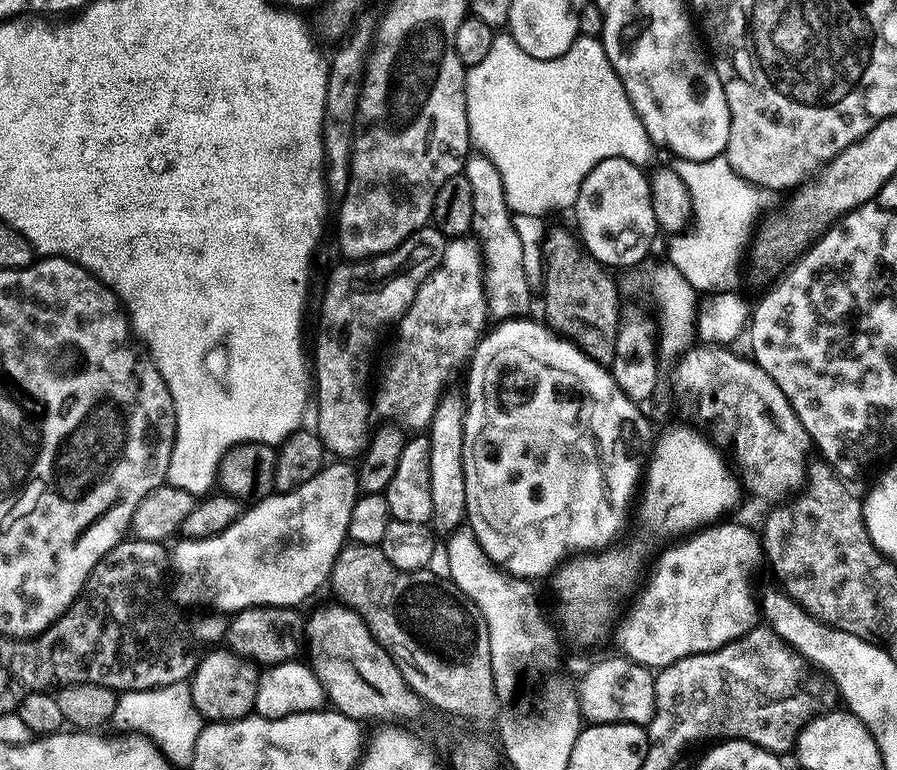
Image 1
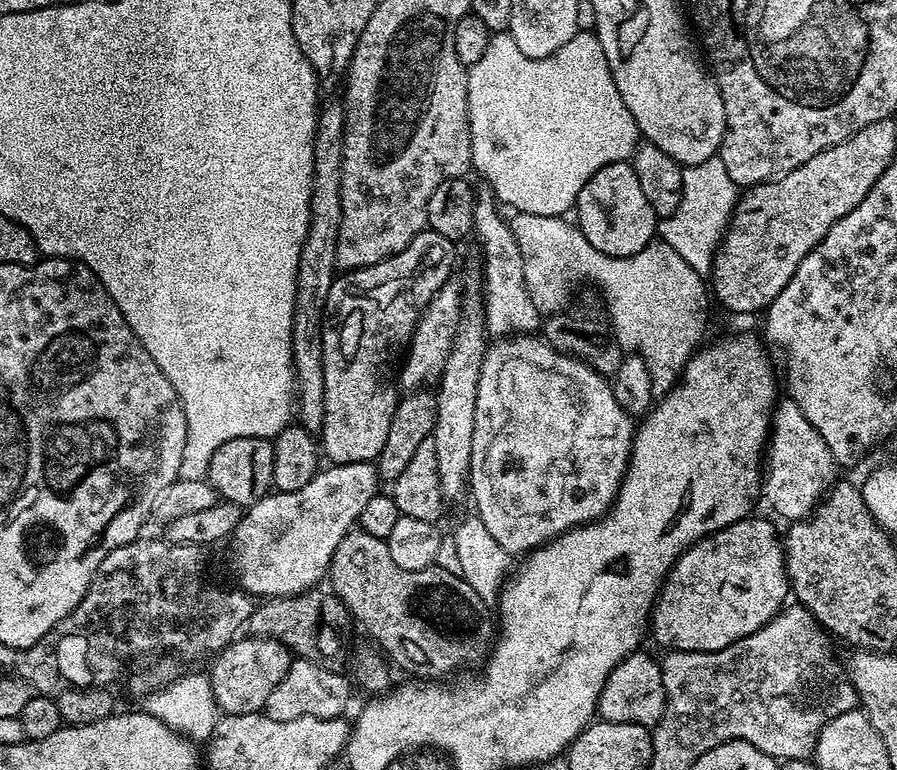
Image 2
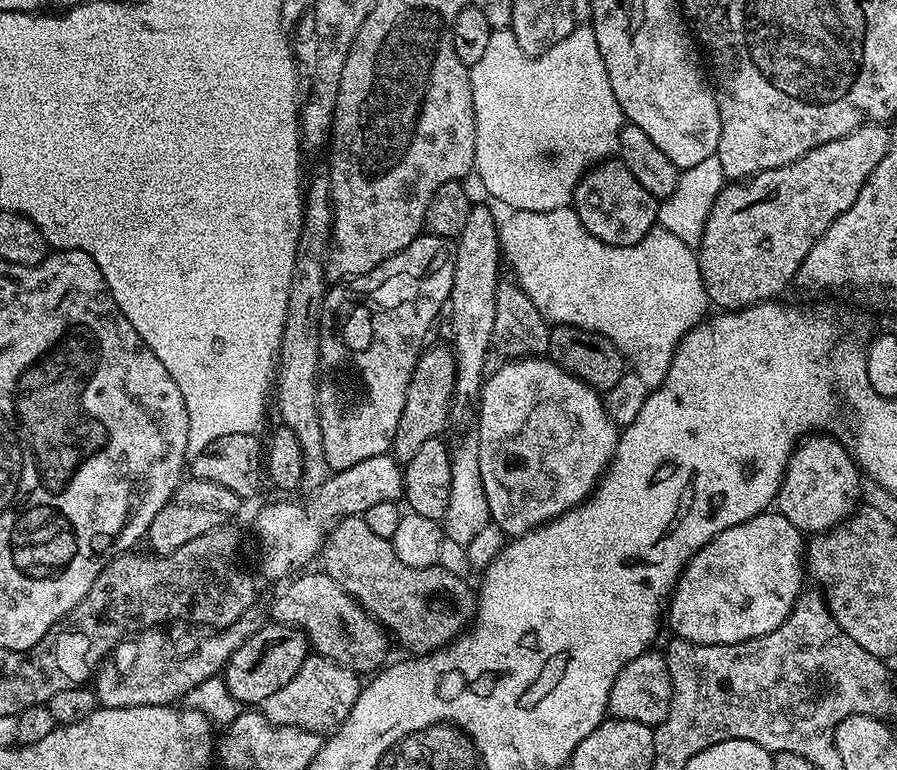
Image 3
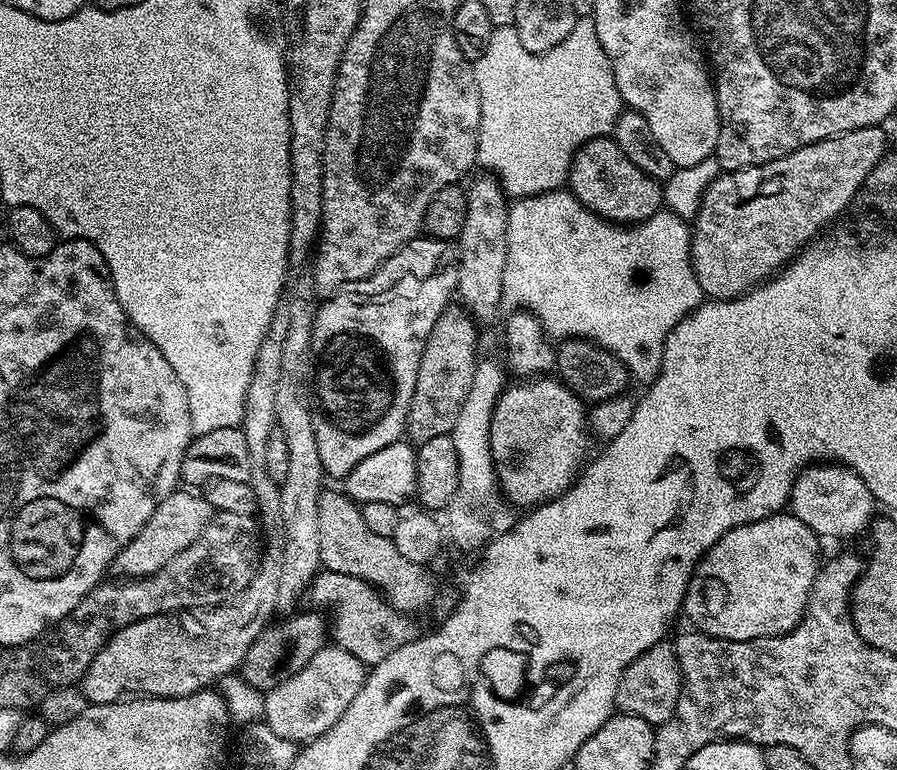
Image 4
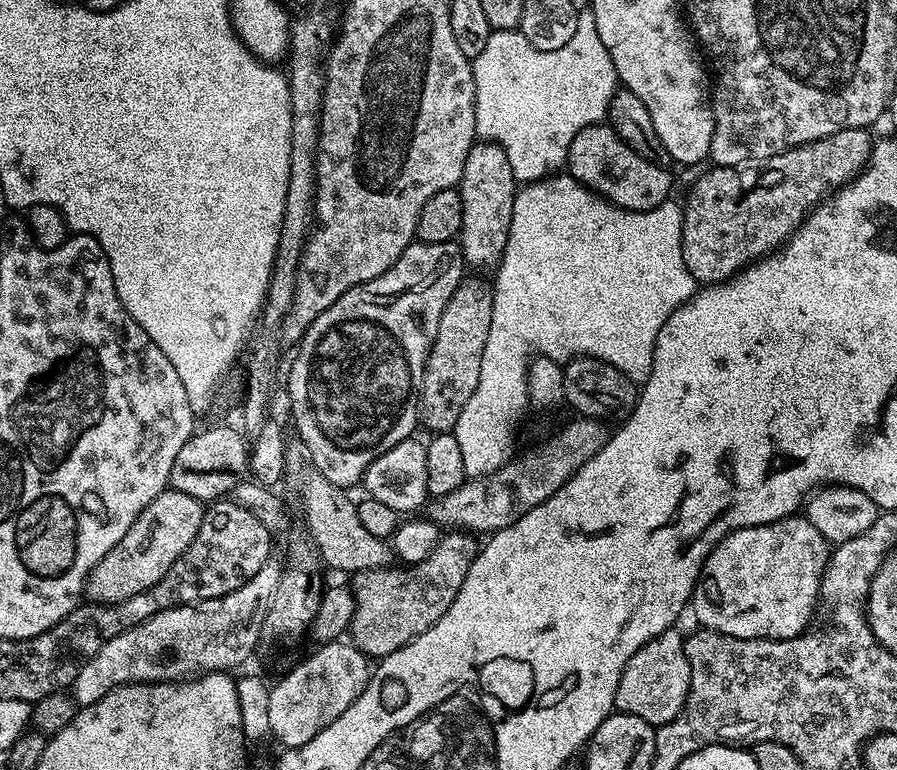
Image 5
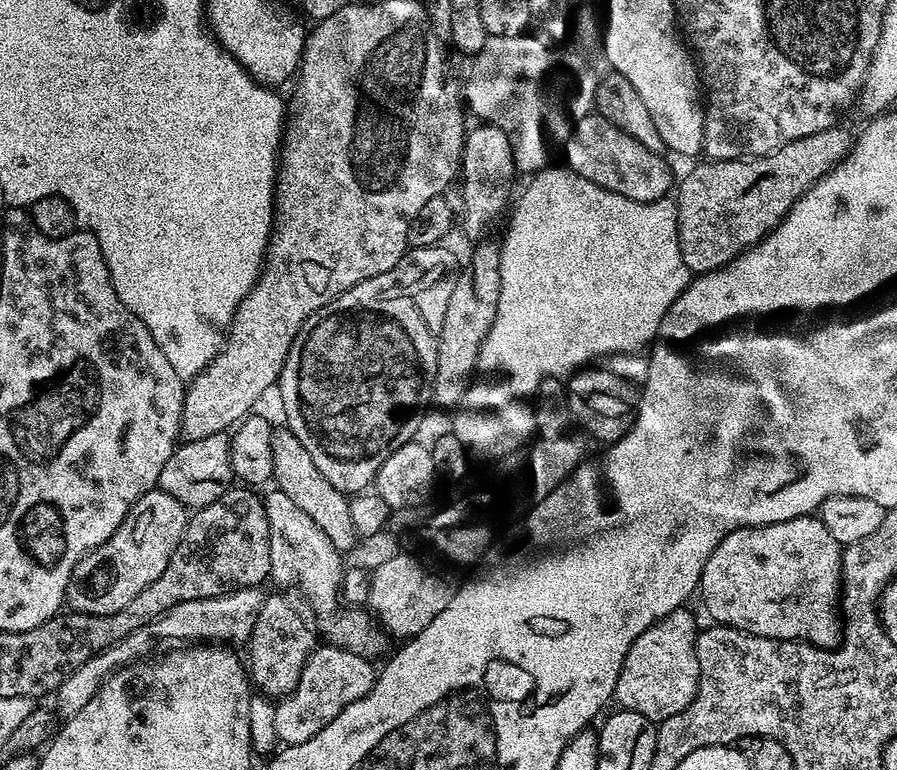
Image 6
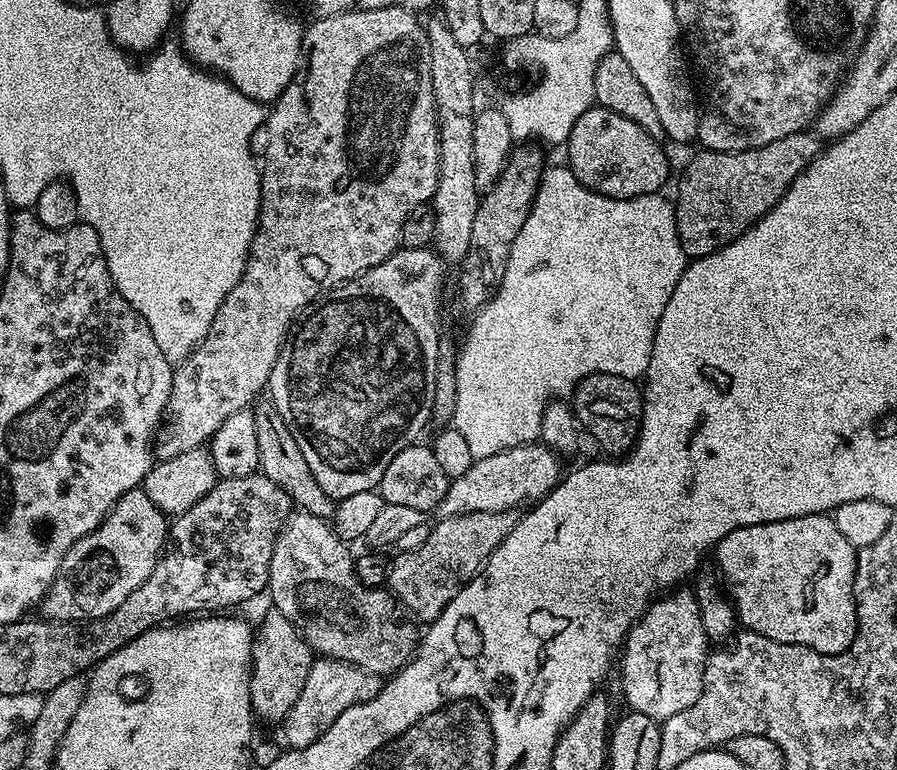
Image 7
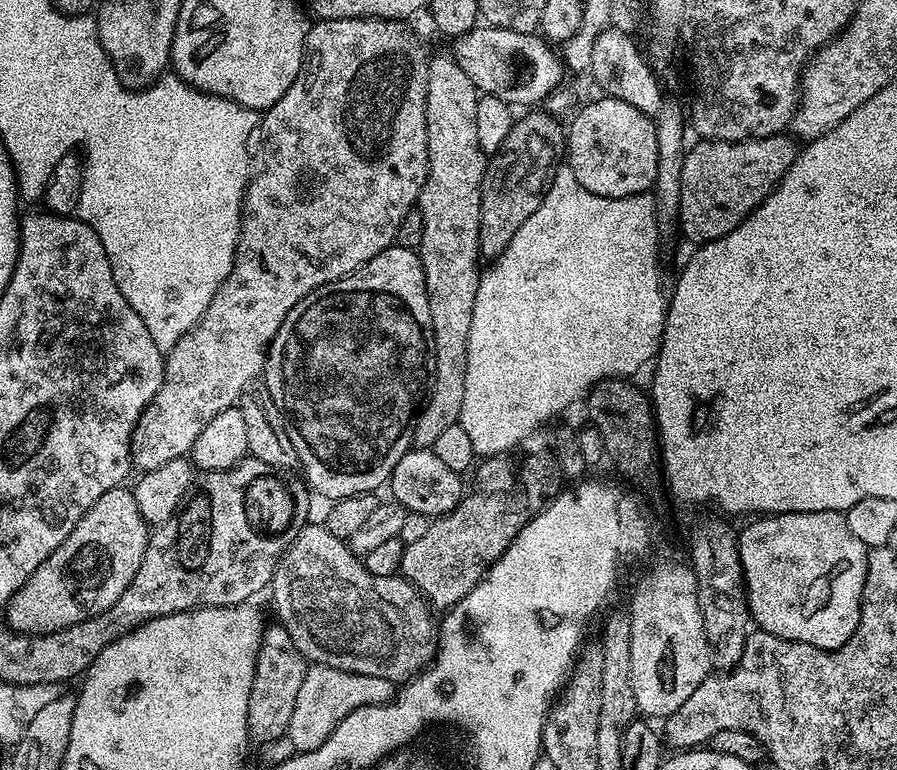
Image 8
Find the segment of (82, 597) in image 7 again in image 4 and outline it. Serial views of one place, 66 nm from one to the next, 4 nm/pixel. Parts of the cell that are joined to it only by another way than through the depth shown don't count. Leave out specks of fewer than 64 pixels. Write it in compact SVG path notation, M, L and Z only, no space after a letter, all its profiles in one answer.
M177 490L171 492L162 502L156 505L154 514L150 514L150 519L146 521L146 526L134 534L134 538L127 544L124 549L112 561L111 571L117 572L120 578L143 578L153 576L170 558L178 558L190 542L206 530L206 526L211 522L214 515L214 509L210 502L203 495L195 496L192 492L183 492Z

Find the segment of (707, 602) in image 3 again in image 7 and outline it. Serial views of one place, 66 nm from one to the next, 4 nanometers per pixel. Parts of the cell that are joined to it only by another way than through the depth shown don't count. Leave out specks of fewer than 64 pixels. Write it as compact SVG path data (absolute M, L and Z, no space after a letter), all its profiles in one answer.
M821 514L819 516L799 516L789 520L779 520L778 522L766 522L765 524L755 524L734 530L726 534L714 549L716 564L720 567L720 572L724 575L724 580L728 583L726 587L730 603L736 609L736 619L747 631L757 632L774 642L786 642L787 644L805 644L807 648L812 648L816 652L821 652L827 656L842 654L854 642L856 637L856 603L852 587L854 586L854 570L856 569L857 548L850 542L846 542L846 537L834 526L831 515Z

